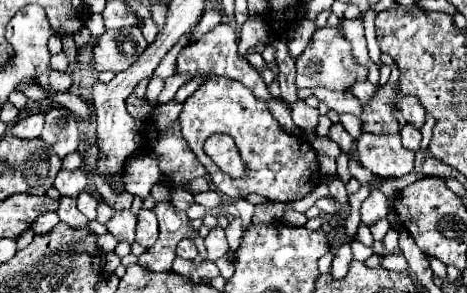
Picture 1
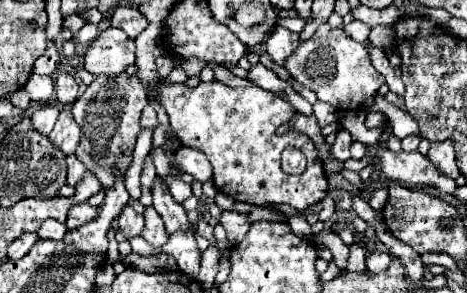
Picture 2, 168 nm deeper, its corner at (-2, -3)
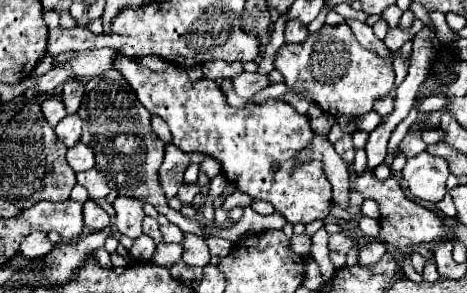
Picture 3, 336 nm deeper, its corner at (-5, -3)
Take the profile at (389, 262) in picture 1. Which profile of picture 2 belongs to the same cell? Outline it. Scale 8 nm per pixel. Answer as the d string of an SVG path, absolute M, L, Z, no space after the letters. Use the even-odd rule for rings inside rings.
M368 250L366 252L366 268L370 272L380 272L384 268L388 268L388 264L392 262L392 256L380 250Z

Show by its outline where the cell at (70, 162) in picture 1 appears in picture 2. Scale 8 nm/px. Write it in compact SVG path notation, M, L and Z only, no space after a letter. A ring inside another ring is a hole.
M126 72L114 76L108 82L106 94L108 94L106 114L112 120L102 120L102 82L92 82L84 90L84 94L72 106L72 116L82 130L80 146L76 150L78 160L90 172L94 172L94 176L100 180L102 188L112 188L116 182L116 178L114 178L116 172L122 172L122 176L124 176L126 170L132 166L134 144L142 130L140 114L142 114L142 108L148 104L148 96L146 96L146 88L138 80L138 76L128 76Z

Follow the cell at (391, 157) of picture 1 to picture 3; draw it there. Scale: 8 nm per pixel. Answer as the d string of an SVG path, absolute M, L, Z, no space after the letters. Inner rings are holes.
M421 152L419 156L407 160L401 174L411 194L421 200L439 202L447 194L445 182L451 172L445 158L431 156L429 152Z

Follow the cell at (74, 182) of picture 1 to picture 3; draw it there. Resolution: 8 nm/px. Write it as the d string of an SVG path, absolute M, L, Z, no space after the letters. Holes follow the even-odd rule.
M77 144L75 148L67 150L67 162L75 172L83 172L95 166L95 154L85 144Z

